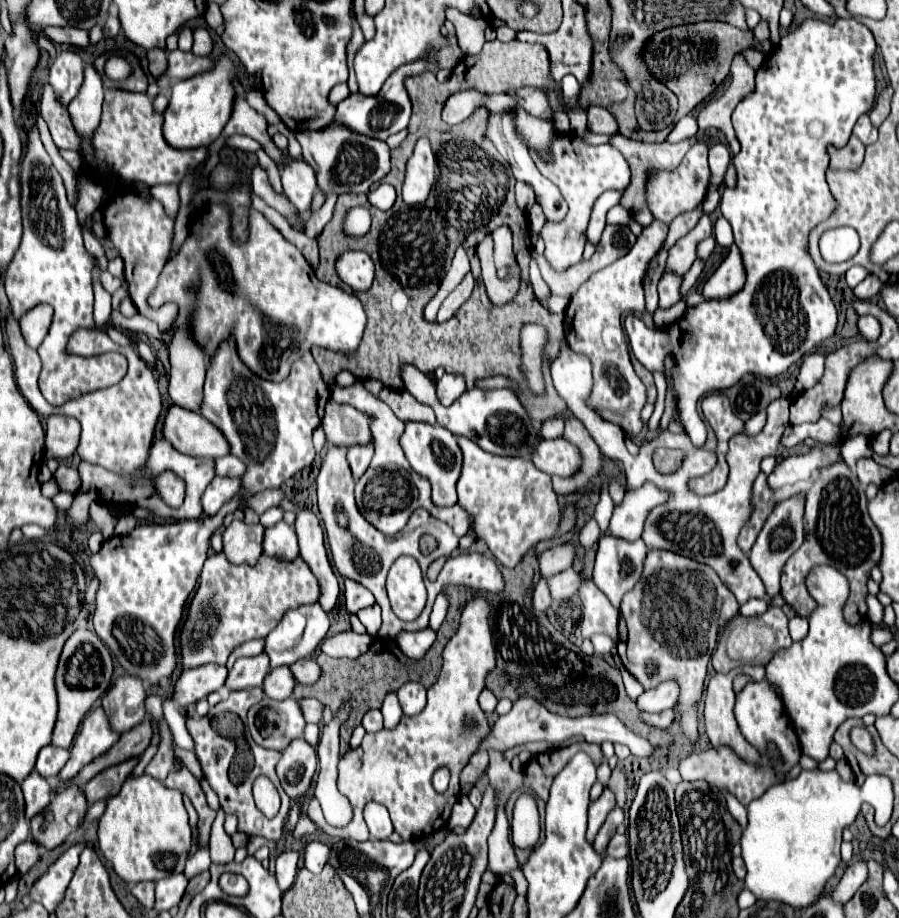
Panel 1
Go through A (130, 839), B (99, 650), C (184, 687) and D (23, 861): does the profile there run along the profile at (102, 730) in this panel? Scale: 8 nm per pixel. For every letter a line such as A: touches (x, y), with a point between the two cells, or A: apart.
A: apart
B: touches (80, 724)
C: apart
D: apart

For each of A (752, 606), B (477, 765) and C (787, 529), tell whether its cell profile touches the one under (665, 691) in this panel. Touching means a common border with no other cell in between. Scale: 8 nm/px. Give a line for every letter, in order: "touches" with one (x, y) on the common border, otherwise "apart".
A: apart
B: apart
C: apart

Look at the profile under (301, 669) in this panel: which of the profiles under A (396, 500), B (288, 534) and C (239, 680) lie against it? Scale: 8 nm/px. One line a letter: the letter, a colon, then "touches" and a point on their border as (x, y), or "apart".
A: apart
B: apart
C: apart

